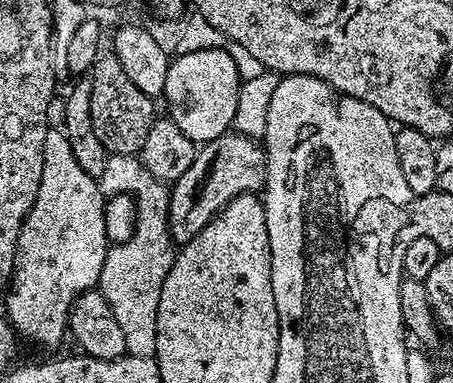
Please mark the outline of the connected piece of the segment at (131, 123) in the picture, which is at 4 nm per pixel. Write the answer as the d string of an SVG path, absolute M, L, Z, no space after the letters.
M114 51L100 52L89 72L89 80L92 83L93 131L108 154L138 154L145 143L145 135L149 135L149 127L157 120L156 102L125 75L125 67L121 67L121 59L117 59Z

